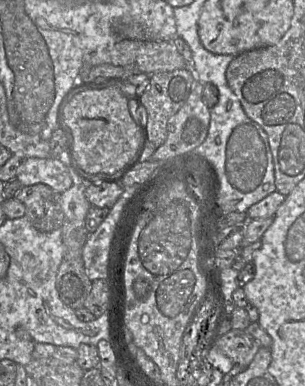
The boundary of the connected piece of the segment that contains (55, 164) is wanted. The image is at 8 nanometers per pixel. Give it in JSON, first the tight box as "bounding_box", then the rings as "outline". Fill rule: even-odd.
{"bounding_box":[16,158,73,194],"outline":[[[27,158],[19,167],[16,178],[22,186],[42,183],[60,194],[73,185],[69,168],[58,158]]]}

